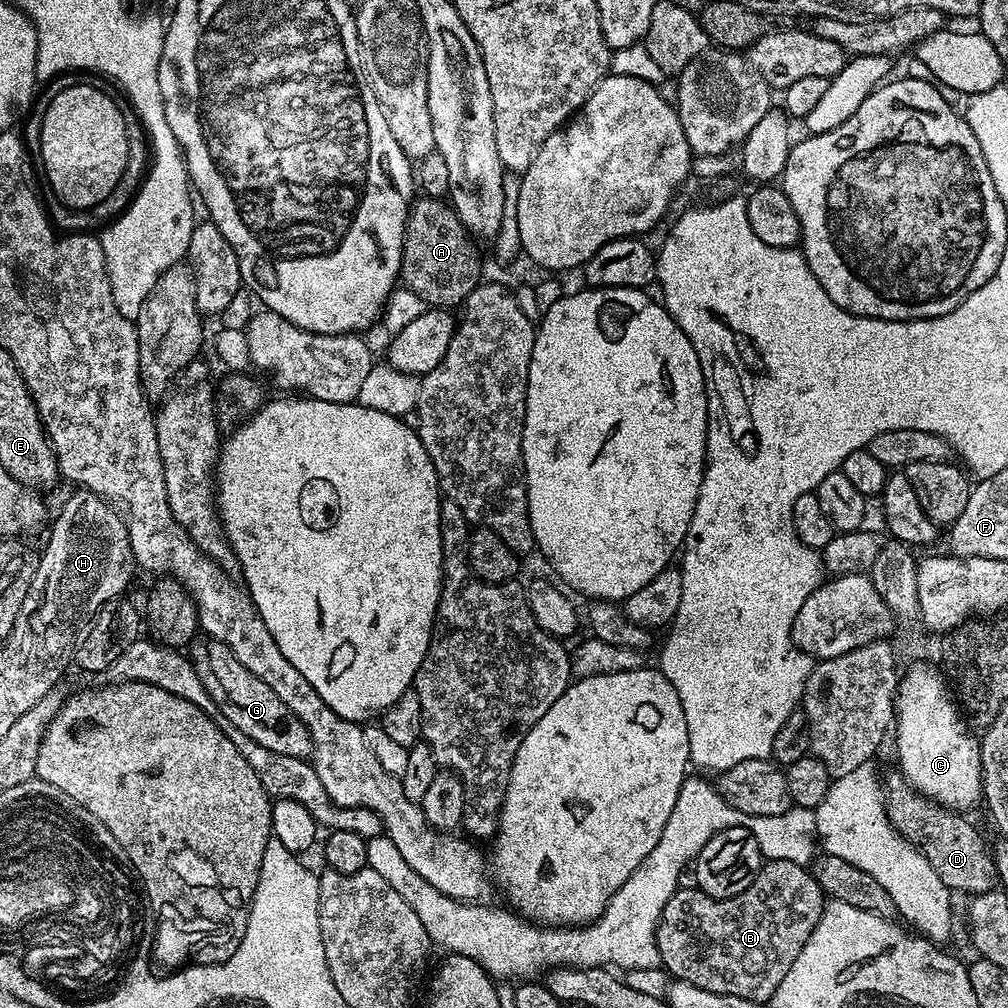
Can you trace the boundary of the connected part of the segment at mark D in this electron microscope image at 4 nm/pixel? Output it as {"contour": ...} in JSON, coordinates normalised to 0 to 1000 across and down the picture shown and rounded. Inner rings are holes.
{"contour":[[[885,764],[881,771],[876,771],[875,781],[877,800],[881,803],[883,815],[893,824],[894,829],[898,829],[917,848],[919,855],[927,859],[927,867],[935,871],[940,882],[948,887],[985,884],[988,862],[984,856],[981,838],[976,838],[967,819],[959,813],[959,809],[921,794],[913,786],[906,784],[889,764]]]}

